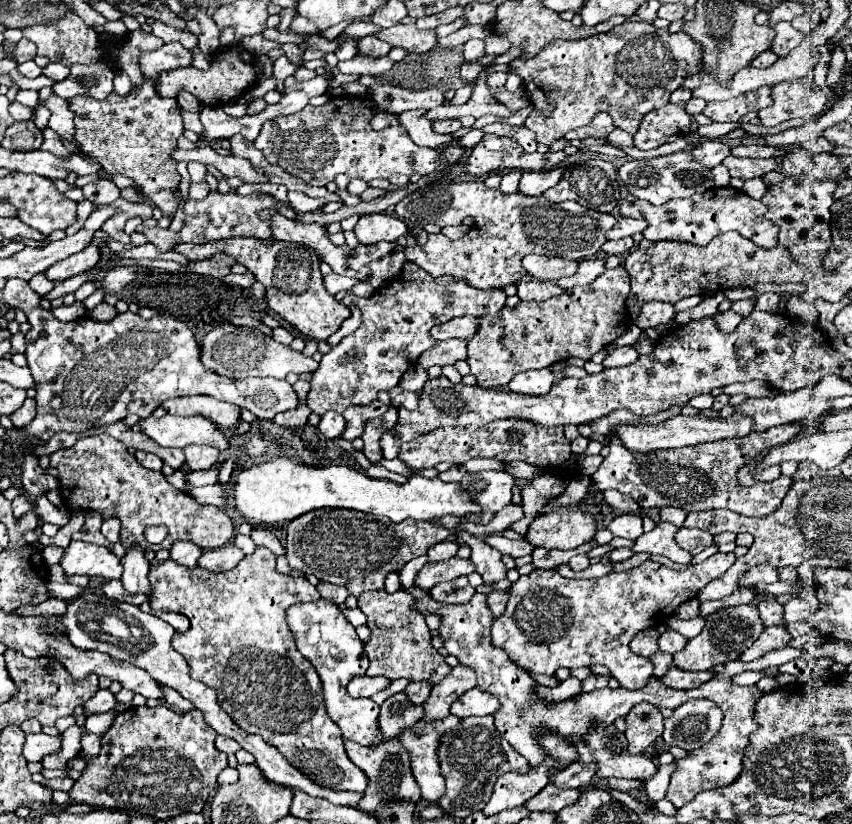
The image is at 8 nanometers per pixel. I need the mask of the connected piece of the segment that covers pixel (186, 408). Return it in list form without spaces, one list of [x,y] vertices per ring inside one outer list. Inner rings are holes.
[[[185,396],[171,398],[161,404],[169,414],[203,414],[209,416],[219,428],[231,428],[239,420],[239,408],[229,402],[221,402],[211,396]]]

